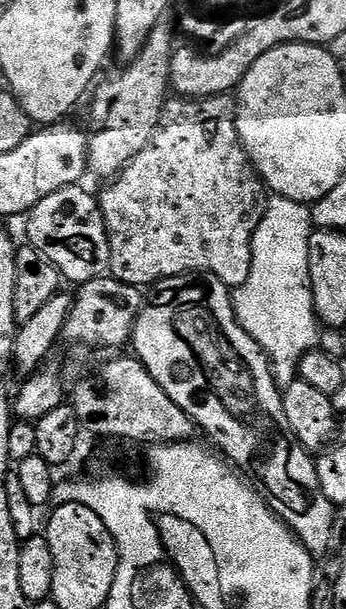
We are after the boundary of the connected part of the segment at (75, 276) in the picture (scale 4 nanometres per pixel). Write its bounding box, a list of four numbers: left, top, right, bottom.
[25,185,111,285]

